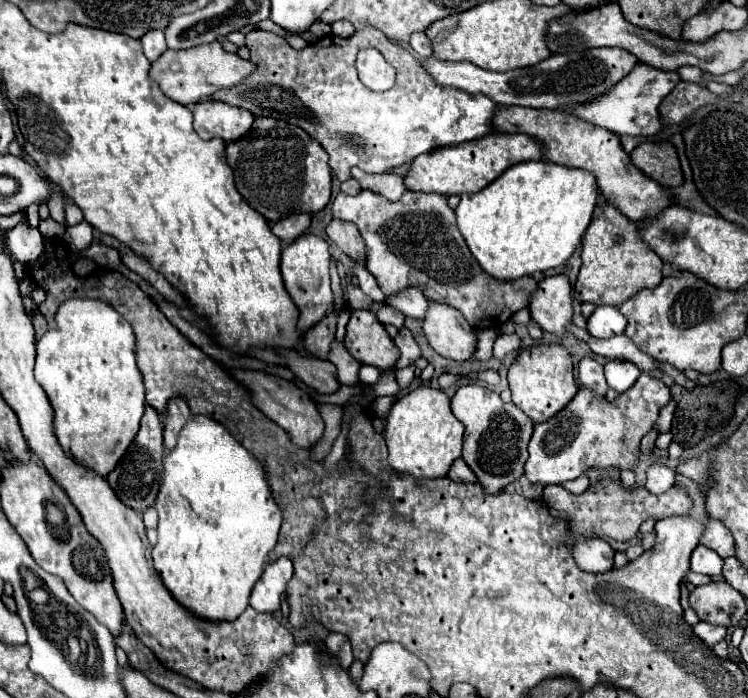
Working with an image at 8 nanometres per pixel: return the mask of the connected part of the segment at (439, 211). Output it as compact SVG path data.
M362 190L356 196L338 192L332 202L332 214L358 226L366 242L366 266L388 296L408 286L420 286L426 298L460 310L472 328L500 328L514 312L530 304L536 288L534 278L500 282L482 272L456 228L454 210L442 194L406 192L394 204L372 190Z

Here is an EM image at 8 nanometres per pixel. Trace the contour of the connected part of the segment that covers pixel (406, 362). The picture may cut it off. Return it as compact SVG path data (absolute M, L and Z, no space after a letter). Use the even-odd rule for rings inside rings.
M402 328L402 330L398 332L398 336L394 338L394 342L396 342L398 350L402 352L400 358L398 358L398 362L396 362L396 368L398 368L398 370L400 370L400 368L406 368L406 366L410 366L410 364L414 364L414 362L422 356L420 346L416 344L416 340L414 340L414 336L412 336L412 332L410 332L408 328Z

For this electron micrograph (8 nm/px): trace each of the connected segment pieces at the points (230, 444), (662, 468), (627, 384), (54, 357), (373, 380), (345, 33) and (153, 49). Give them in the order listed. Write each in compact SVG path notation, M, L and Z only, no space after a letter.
M190 416L184 424L184 428L178 434L176 440L176 448L168 450L164 456L164 474L162 474L162 482L158 488L158 496L156 496L156 504L154 504L160 522L158 522L158 544L152 550L152 558L154 558L154 568L158 570L162 582L166 584L166 588L172 592L172 596L186 606L188 610L192 610L196 616L206 618L206 620L234 620L236 616L240 616L246 606L248 606L248 596L252 592L252 586L258 582L264 564L268 562L268 552L276 546L276 538L278 538L278 530L282 524L282 512L278 508L278 504L272 498L270 492L270 484L266 484L266 470L262 468L262 464L258 464L254 458L248 458L246 448L242 448L232 436L230 432L226 432L226 428L208 418L208 416Z
M654 462L646 470L646 488L654 494L666 492L670 486L674 486L676 474L666 466L666 462Z
M610 360L604 366L606 372L606 382L612 390L616 390L618 394L630 390L634 386L634 382L638 380L638 376L642 374L632 362L622 362L622 360Z
M66 300L54 316L54 328L48 328L36 342L34 376L42 384L54 408L54 432L64 452L78 464L92 468L102 476L110 474L132 444L144 414L144 386L142 374L136 366L132 328L126 326L122 316L102 300Z
M362 366L358 372L358 378L362 384L378 384L380 380L380 370L374 366Z
M341 20L331 25L335 36L348 37L355 32L355 28L349 21Z
M150 30L150 32L146 32L146 36L142 36L140 42L142 42L144 54L146 54L146 58L148 58L150 62L158 60L158 56L168 50L162 30Z

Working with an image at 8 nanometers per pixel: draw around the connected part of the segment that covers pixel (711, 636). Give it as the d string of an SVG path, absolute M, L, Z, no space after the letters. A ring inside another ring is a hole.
M698 622L694 626L694 634L712 648L716 642L722 642L726 638L726 628L714 626L714 624L708 624L708 622Z

